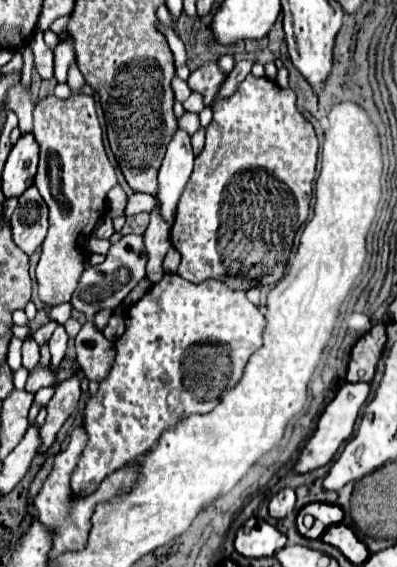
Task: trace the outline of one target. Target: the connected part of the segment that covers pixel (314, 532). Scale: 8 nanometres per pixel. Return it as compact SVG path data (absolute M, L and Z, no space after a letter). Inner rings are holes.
M327 502L307 504L299 514L297 514L297 530L305 538L319 538L329 526L339 524L343 520L343 516L345 516L343 510L337 504L327 504ZM299 514L303 518L311 518L313 522L309 522L309 520L299 522Z

